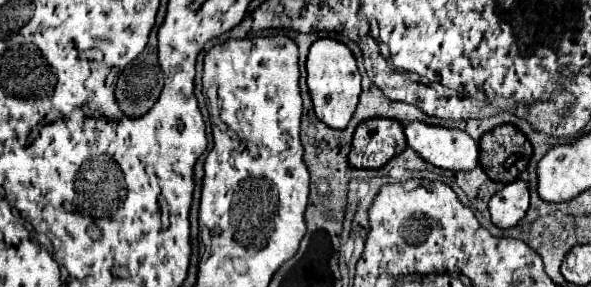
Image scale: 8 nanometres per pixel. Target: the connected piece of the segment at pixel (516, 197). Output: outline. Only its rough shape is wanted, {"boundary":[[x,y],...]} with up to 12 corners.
{"boundary":[[506,183],[488,203],[492,223],[516,227],[528,211],[528,185]]}

